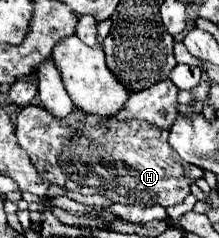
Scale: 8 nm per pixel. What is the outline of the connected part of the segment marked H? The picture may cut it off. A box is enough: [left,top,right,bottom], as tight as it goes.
[16,106,202,208]

